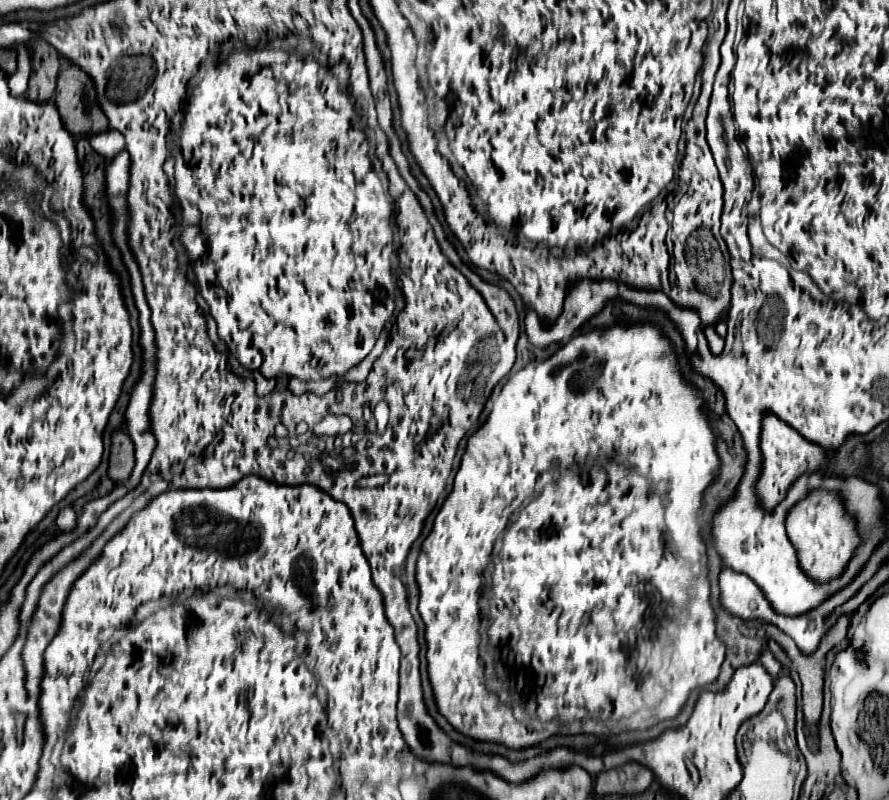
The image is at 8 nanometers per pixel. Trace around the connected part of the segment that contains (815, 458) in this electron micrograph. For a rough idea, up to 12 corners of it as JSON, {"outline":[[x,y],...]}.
{"outline":[[776,416],[762,422],[758,498],[780,504],[802,472],[822,470],[824,449]]}

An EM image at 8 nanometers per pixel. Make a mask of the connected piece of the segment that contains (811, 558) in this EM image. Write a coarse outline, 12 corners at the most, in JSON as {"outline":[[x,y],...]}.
{"outline":[[810,490],[786,534],[800,570],[838,578],[860,546],[844,496]]}

